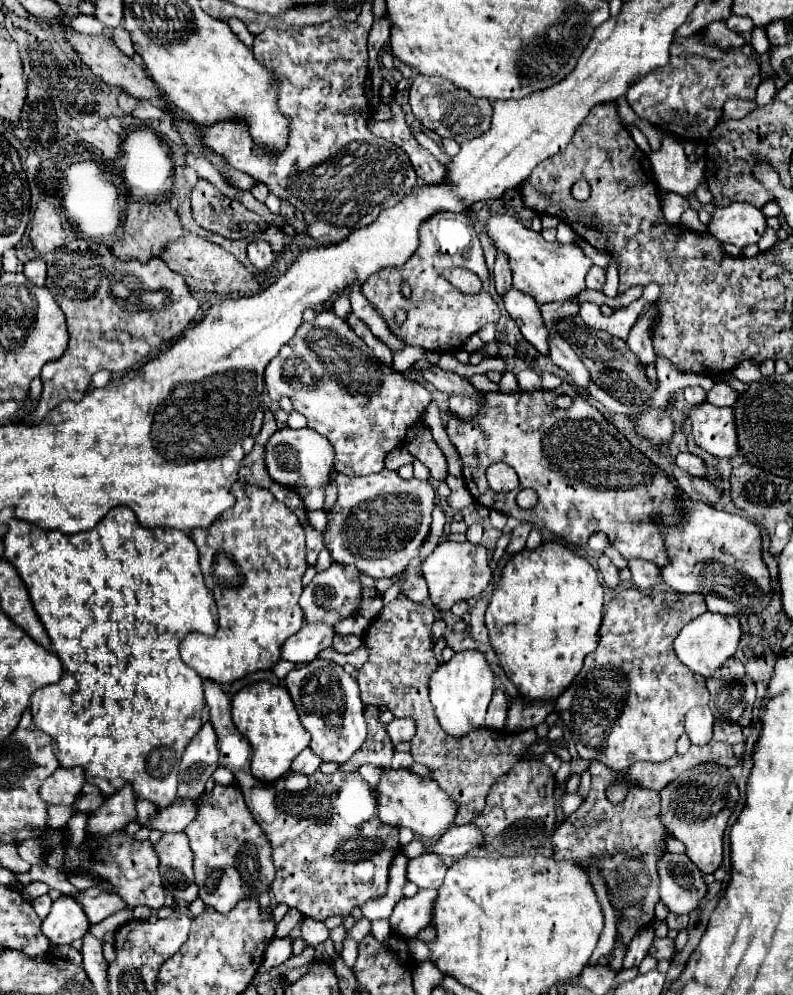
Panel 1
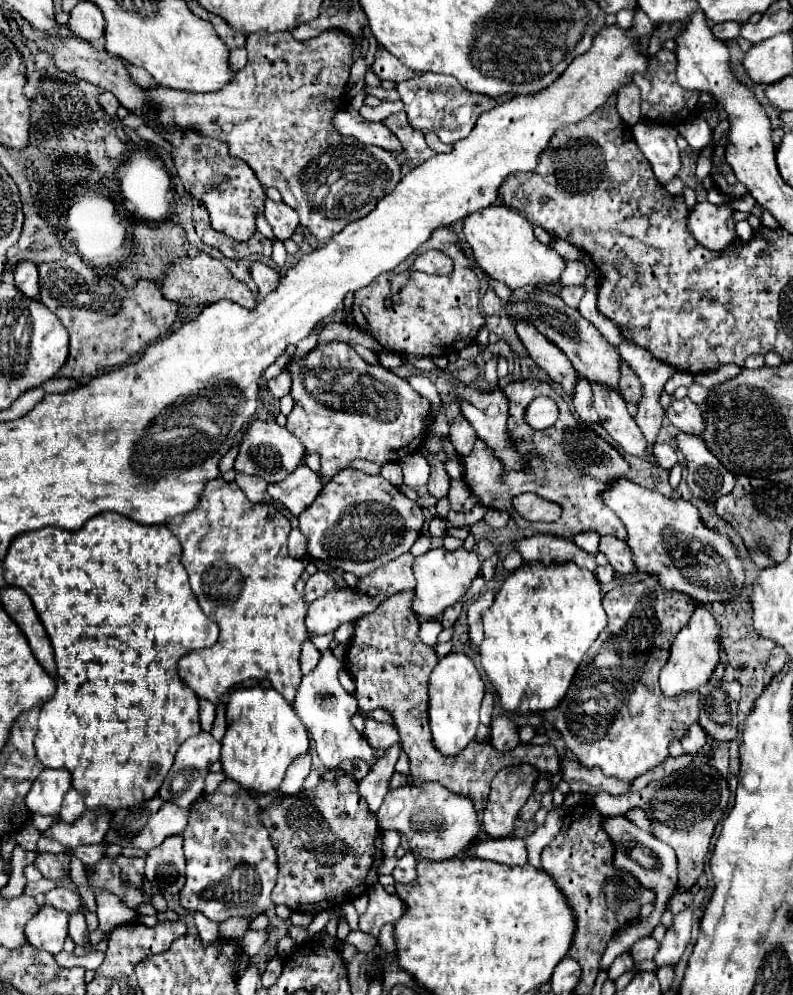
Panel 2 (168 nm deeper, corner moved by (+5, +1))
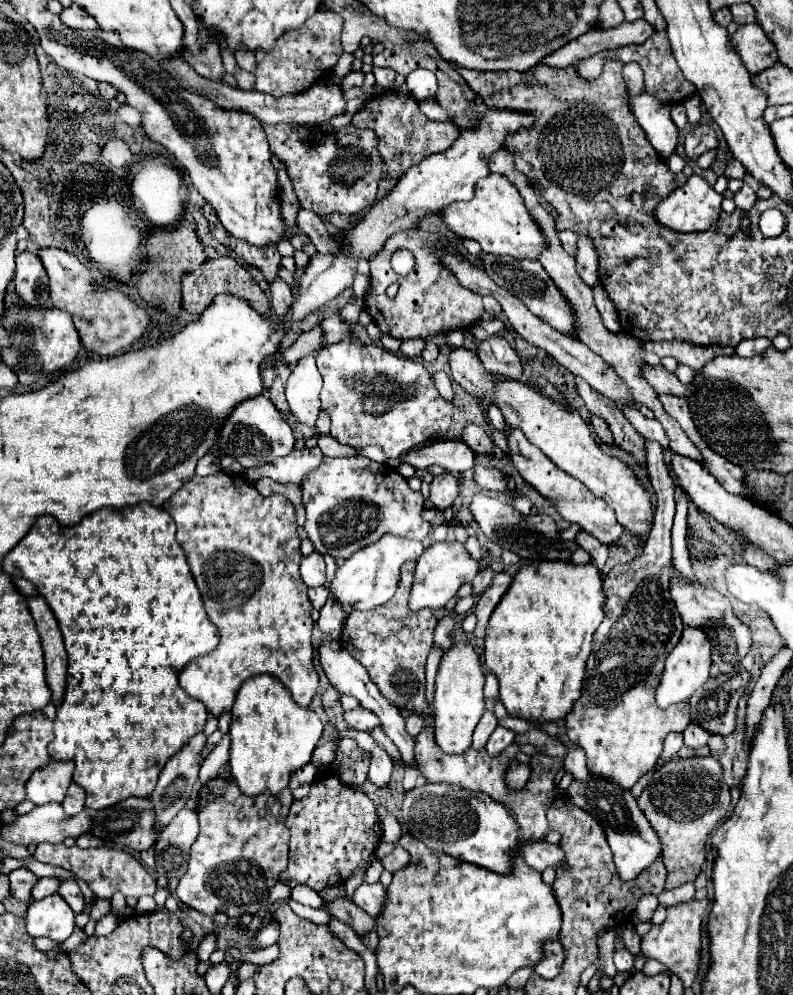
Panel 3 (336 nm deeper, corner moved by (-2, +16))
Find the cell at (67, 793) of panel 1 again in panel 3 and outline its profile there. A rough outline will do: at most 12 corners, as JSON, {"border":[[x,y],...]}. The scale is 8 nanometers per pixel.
{"border":[[69,760],[39,768],[27,780],[33,804],[61,802],[73,782]]}

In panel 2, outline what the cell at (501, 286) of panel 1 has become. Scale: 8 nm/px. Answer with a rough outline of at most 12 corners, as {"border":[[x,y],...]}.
{"border":[[492,289],[482,297],[484,315],[496,315],[502,301]]}

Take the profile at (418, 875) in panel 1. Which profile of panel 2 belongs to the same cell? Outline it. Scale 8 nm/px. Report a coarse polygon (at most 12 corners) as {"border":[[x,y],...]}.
{"border":[[416,857],[398,859],[392,877],[396,883],[416,881]]}

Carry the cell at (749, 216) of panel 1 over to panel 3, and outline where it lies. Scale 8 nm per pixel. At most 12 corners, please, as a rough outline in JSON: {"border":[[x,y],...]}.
{"border":[[693,174],[655,210],[659,224],[703,232],[719,220],[723,194]]}

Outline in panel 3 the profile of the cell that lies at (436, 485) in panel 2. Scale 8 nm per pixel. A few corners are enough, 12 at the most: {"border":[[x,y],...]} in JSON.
{"border":[[451,472],[431,482],[431,504],[439,510],[453,506],[459,482]]}

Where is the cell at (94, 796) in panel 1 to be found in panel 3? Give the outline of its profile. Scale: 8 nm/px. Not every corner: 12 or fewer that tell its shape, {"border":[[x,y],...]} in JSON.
{"border":[[71,784],[63,800],[67,816],[85,808],[85,792]]}

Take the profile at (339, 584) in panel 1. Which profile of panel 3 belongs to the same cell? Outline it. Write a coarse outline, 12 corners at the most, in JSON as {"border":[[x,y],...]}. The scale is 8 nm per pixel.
{"border":[[319,552],[301,560],[307,586],[323,586],[325,560]]}

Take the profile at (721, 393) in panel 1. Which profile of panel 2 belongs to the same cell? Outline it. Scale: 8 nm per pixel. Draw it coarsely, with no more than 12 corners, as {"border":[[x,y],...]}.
{"border":[[692,383],[688,397],[694,403],[704,403],[708,389]]}

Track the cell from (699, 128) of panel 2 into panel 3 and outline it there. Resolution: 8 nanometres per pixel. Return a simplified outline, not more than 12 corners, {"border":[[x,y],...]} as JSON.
{"border":[[689,96],[685,102],[691,124],[701,120],[701,96]]}

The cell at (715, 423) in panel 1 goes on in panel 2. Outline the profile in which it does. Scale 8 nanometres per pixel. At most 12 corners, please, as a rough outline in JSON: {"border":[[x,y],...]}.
{"border":[[672,397],[664,415],[680,431],[704,431],[704,409]]}

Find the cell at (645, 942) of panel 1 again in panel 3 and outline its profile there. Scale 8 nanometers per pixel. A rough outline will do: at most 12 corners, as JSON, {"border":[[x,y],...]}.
{"border":[[617,948],[613,960],[619,972],[633,968],[627,948]]}

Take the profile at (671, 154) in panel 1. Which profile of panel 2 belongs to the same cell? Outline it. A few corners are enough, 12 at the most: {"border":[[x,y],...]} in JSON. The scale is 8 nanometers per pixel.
{"border":[[642,119],[632,135],[662,185],[678,175],[676,127]]}

